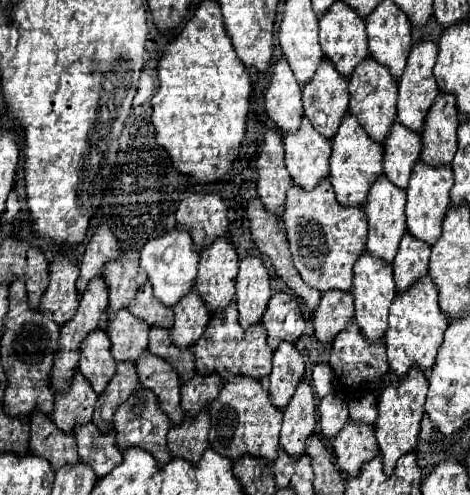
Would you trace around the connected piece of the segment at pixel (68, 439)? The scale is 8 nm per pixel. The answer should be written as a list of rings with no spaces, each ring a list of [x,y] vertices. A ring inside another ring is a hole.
[[[33,411],[29,447],[35,455],[49,459],[53,469],[59,469],[65,463],[77,463],[79,459],[75,433],[61,431],[53,419],[41,411]]]

